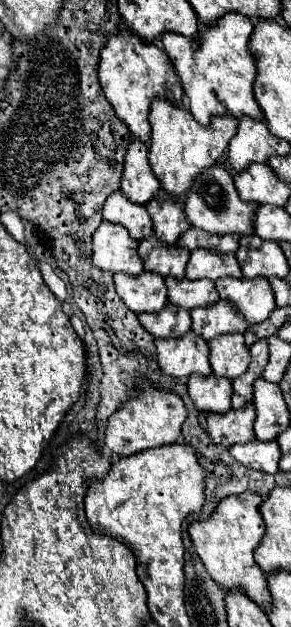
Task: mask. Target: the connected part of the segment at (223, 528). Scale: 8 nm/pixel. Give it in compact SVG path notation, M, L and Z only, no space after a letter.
M253 492L227 496L217 504L215 512L207 520L193 520L189 524L189 534L193 540L195 552L203 560L211 578L221 588L225 590L241 588L251 600L267 608L271 604L271 596L267 590L265 574L261 574L261 568L253 560L253 550L259 546L265 534L265 524L259 514L259 504L261 504L261 496Z

